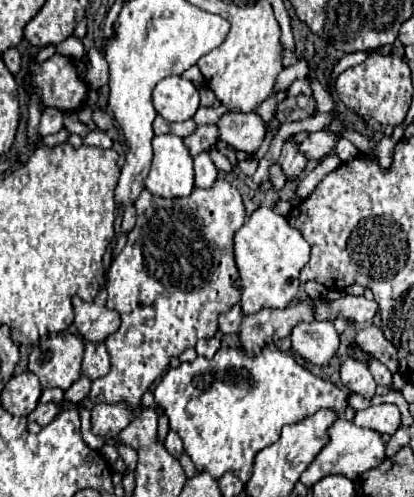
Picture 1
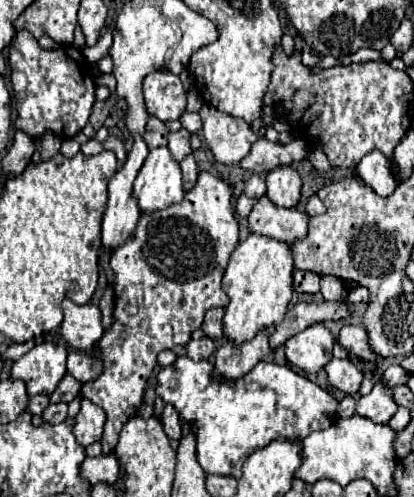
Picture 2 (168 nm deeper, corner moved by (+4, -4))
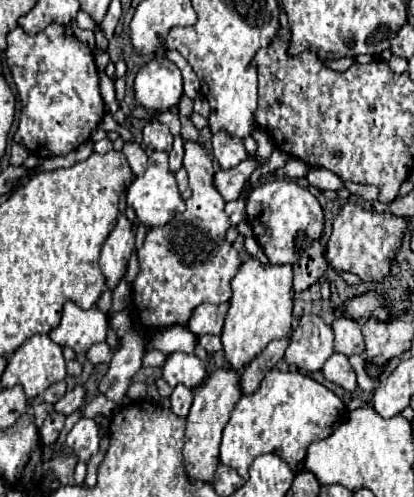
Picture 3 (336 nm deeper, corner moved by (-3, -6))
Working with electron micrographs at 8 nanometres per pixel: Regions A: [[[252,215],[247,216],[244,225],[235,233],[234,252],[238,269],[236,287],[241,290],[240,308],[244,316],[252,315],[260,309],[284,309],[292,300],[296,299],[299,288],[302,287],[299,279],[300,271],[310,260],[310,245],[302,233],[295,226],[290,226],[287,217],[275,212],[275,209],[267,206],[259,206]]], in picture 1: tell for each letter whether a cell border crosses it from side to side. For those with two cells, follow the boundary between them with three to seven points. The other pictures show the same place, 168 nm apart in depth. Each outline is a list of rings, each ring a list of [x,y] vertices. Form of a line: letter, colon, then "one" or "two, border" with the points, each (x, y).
A: one

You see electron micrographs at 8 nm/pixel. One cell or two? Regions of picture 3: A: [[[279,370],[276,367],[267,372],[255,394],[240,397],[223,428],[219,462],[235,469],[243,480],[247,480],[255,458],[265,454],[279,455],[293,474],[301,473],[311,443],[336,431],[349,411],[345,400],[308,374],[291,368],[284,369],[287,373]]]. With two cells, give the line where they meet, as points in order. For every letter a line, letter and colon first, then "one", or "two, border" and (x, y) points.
A: one

